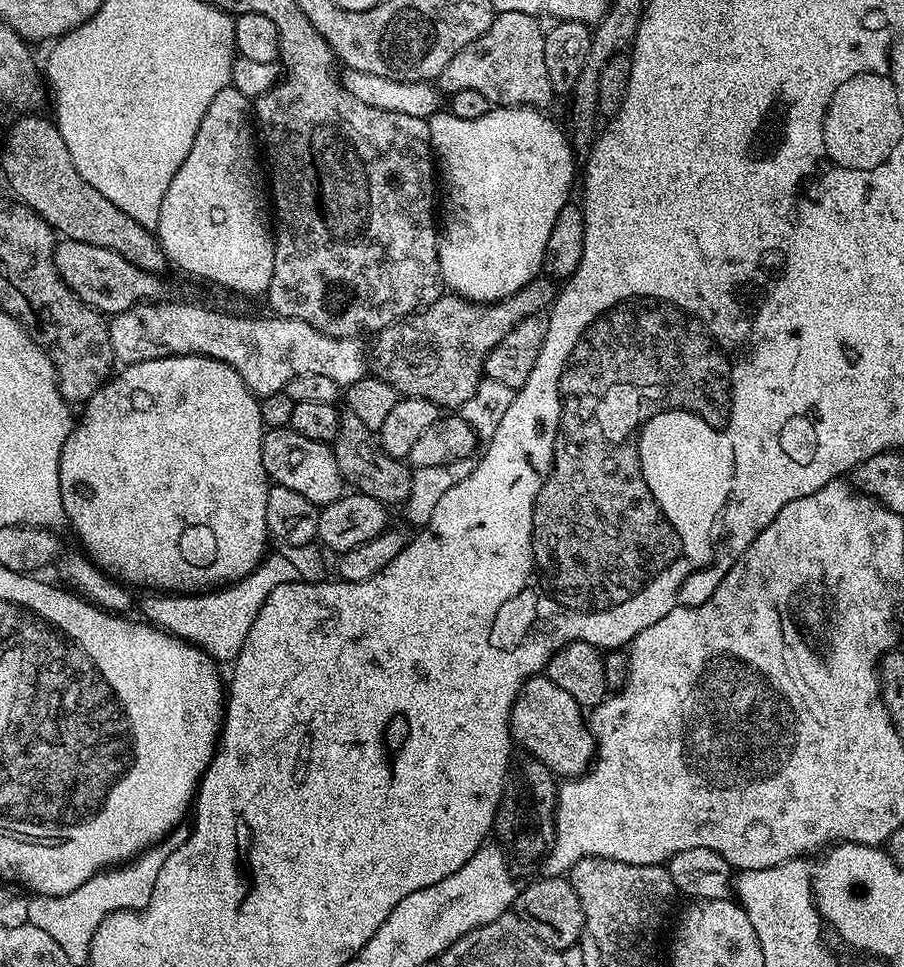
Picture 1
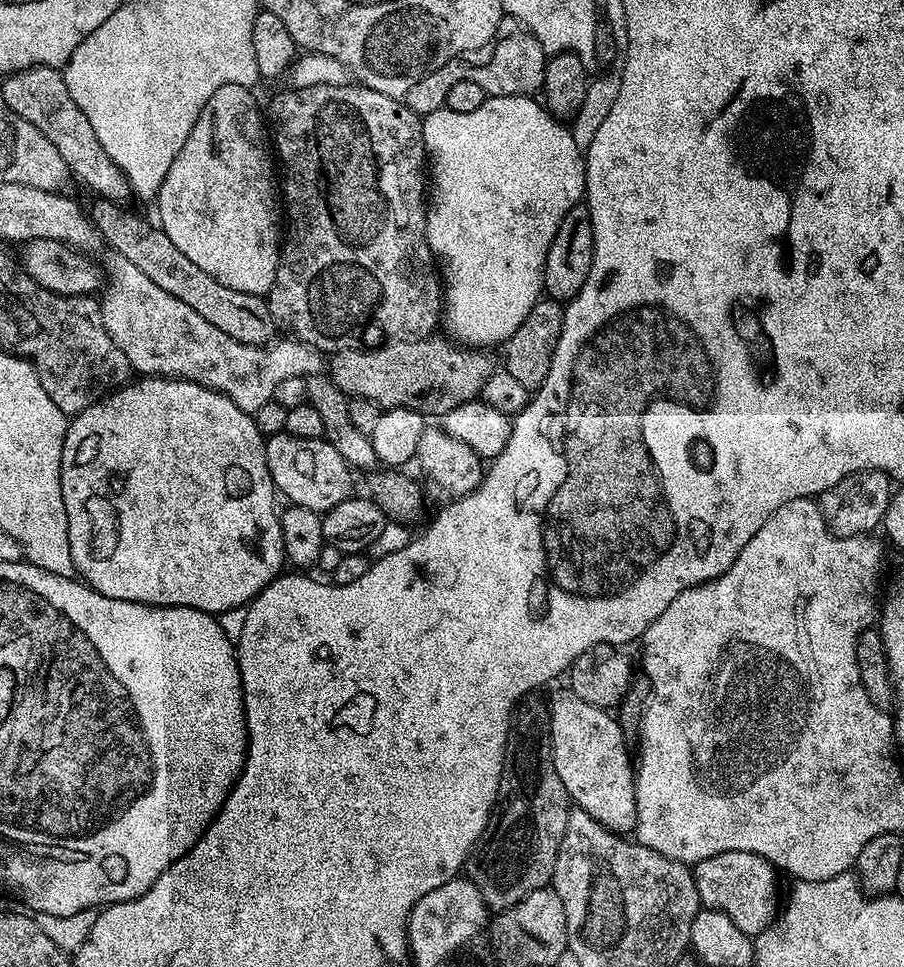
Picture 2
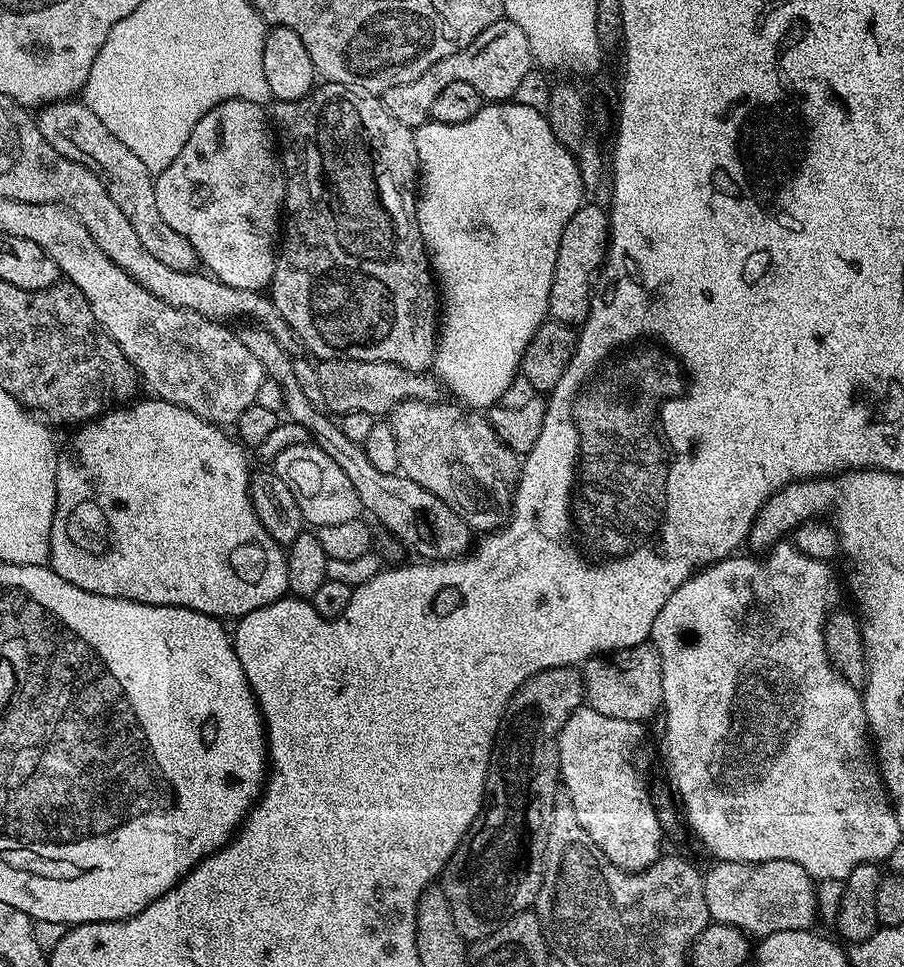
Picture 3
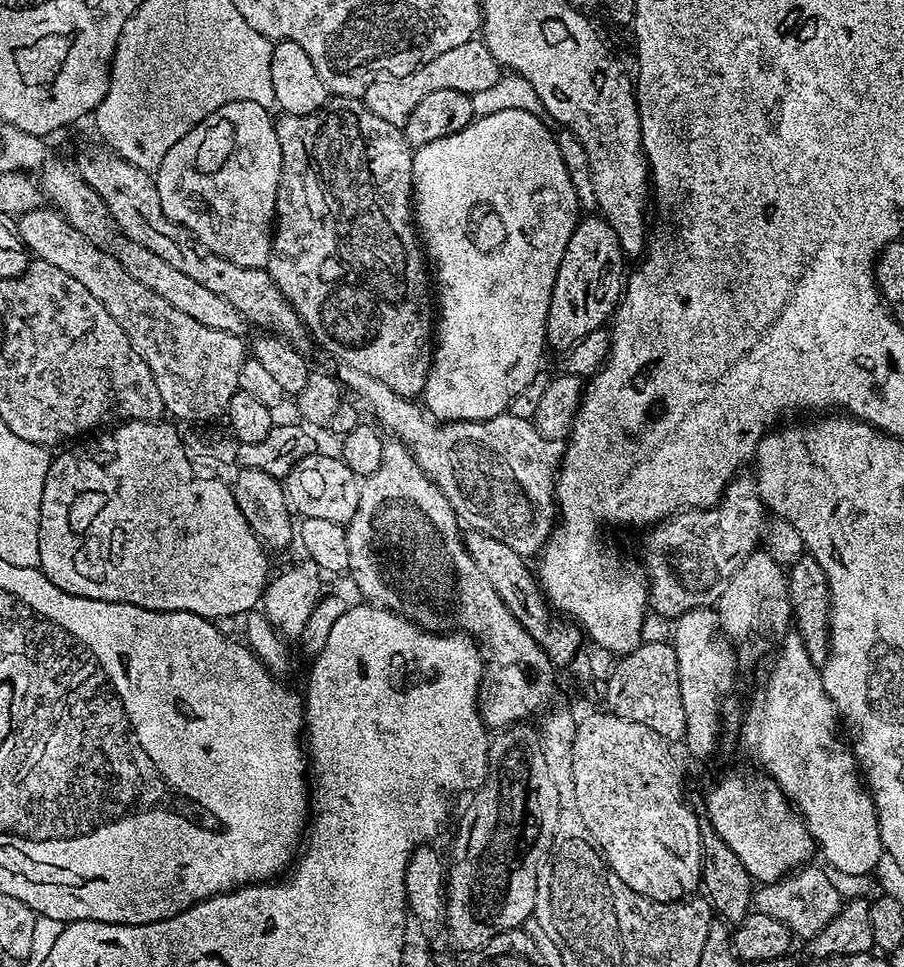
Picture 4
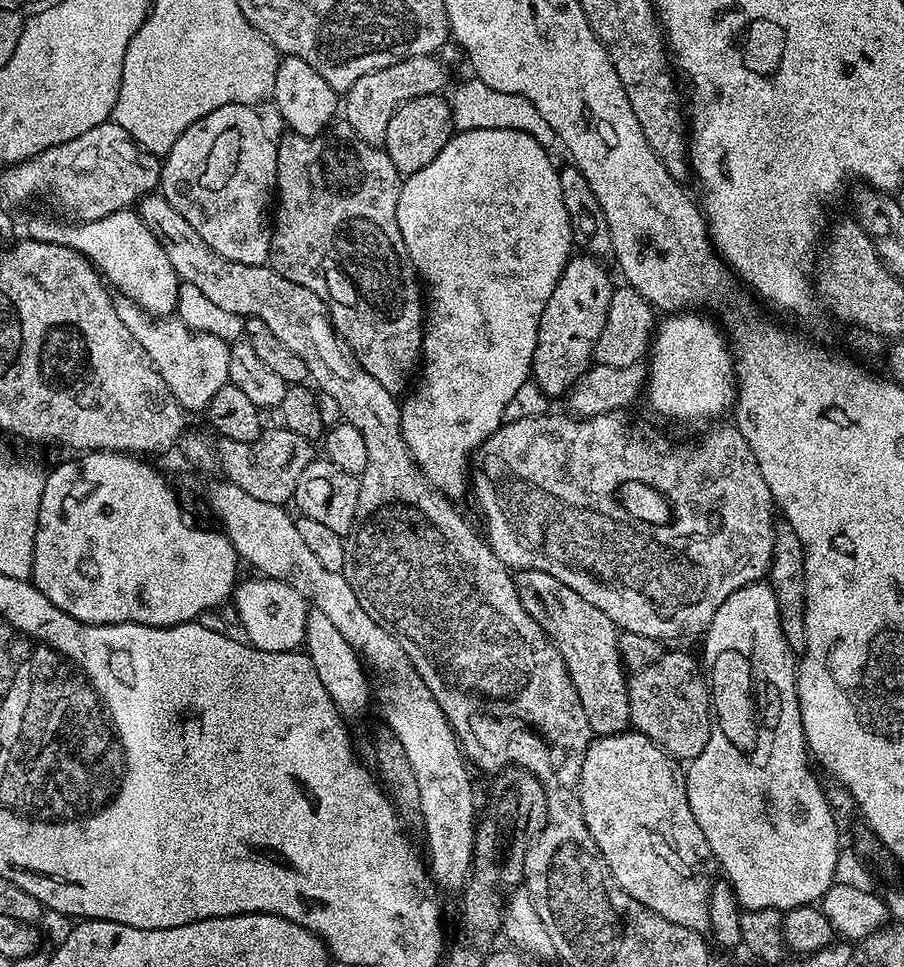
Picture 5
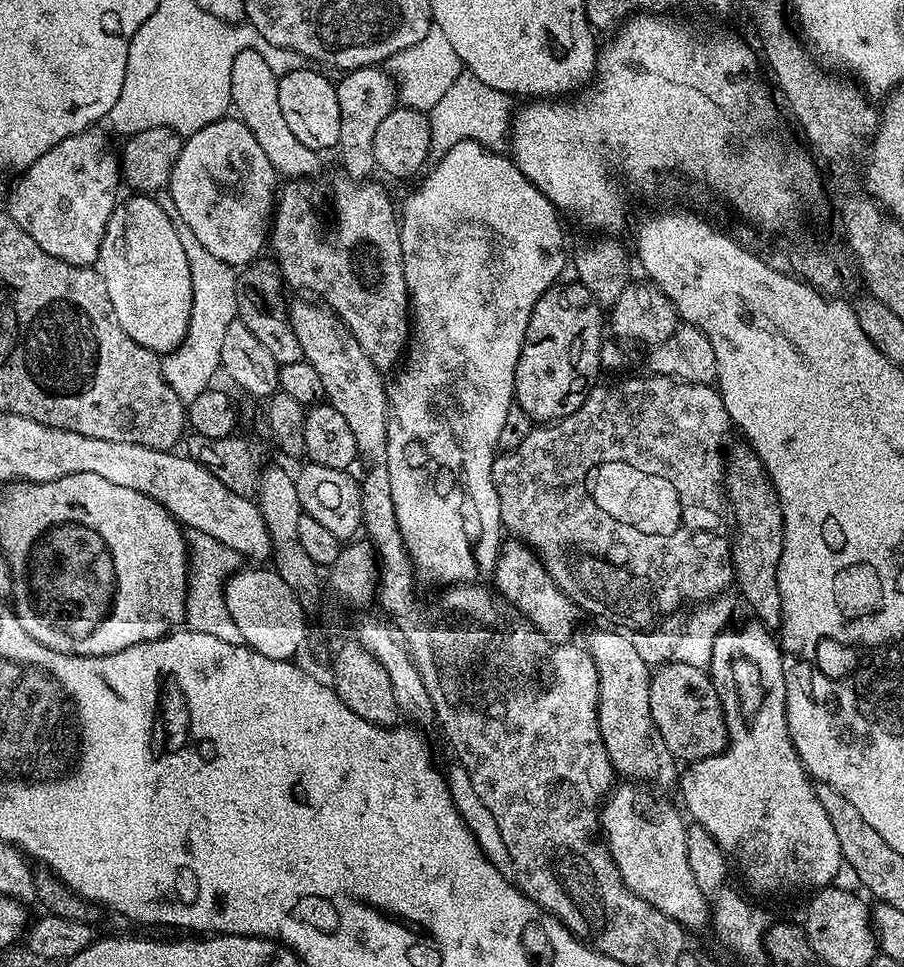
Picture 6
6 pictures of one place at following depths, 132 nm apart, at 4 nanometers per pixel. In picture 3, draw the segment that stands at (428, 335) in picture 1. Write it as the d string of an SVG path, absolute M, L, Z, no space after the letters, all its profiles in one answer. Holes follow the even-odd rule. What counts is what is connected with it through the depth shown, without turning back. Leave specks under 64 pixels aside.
M322 360L316 364L318 386L322 386L323 407L332 414L365 412L373 418L391 413L403 400L441 399L442 385L435 375L428 372L412 372L401 364L390 362L366 362L365 360Z

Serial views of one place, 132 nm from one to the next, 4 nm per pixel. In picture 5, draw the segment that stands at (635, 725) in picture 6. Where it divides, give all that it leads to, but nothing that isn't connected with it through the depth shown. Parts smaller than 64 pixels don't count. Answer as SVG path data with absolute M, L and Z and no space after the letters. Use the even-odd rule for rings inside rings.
M522 568L515 573L514 579L526 614L530 614L530 618L542 626L562 654L592 733L596 736L613 736L616 732L629 731L628 676L620 658L620 637L616 624L610 622L610 618L606 618L598 606L591 605L586 598L575 593L564 582L559 582L552 574Z

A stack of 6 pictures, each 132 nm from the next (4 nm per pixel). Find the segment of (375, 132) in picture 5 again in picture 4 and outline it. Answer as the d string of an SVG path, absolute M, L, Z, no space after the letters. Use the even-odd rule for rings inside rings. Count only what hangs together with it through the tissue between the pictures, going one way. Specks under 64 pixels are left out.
M473 38L462 42L462 46L454 46L454 50L446 50L446 54L438 54L438 58L430 58L422 67L416 68L405 76L385 76L374 82L364 91L362 97L364 105L382 122L390 122L397 126L403 126L406 118L426 98L426 94L434 94L434 90L458 90L469 94L478 90L486 90L494 86L502 75L502 69L494 54L484 45L483 39Z

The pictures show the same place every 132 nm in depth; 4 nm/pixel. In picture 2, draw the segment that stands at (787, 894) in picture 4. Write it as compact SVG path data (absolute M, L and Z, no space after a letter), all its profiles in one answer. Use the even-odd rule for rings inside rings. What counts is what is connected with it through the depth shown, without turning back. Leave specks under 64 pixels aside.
M742 850L714 854L705 860L699 860L692 868L692 877L696 883L696 889L700 895L701 905L705 908L713 908L724 912L747 936L755 938L759 932L763 932L778 915L778 900L776 904L776 876L777 869L772 867L770 861L758 854L750 854Z

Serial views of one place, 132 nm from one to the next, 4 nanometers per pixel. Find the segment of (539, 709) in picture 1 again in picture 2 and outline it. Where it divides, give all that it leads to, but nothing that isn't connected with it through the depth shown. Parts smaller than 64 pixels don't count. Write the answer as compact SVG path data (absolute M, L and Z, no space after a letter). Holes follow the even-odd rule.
M570 690L554 693L552 700L550 738L554 770L558 770L562 786L566 786L569 801L609 832L631 833L636 827L636 781L619 722L611 711L582 702Z

